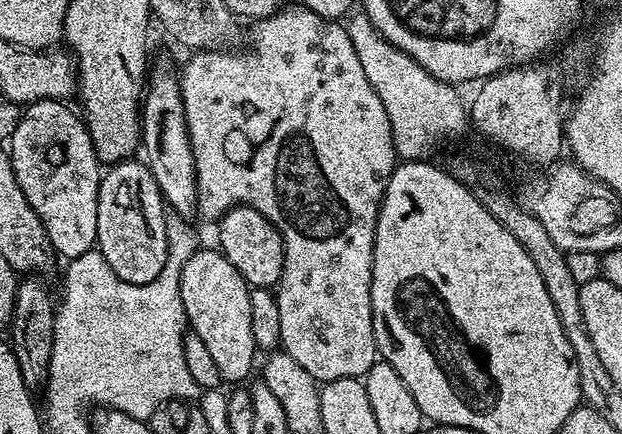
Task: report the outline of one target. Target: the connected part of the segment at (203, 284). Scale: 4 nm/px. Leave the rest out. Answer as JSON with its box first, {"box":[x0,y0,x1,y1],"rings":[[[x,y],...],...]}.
{"box":[180,247,256,382],"rings":[[[213,247],[205,248],[188,258],[180,274],[180,298],[184,302],[186,322],[189,331],[195,332],[204,341],[205,348],[212,353],[216,370],[220,370],[223,381],[246,382],[251,379],[250,371],[256,368],[249,301],[251,287],[240,270],[236,270],[236,266],[232,266],[232,262],[228,262],[221,251]]]}

